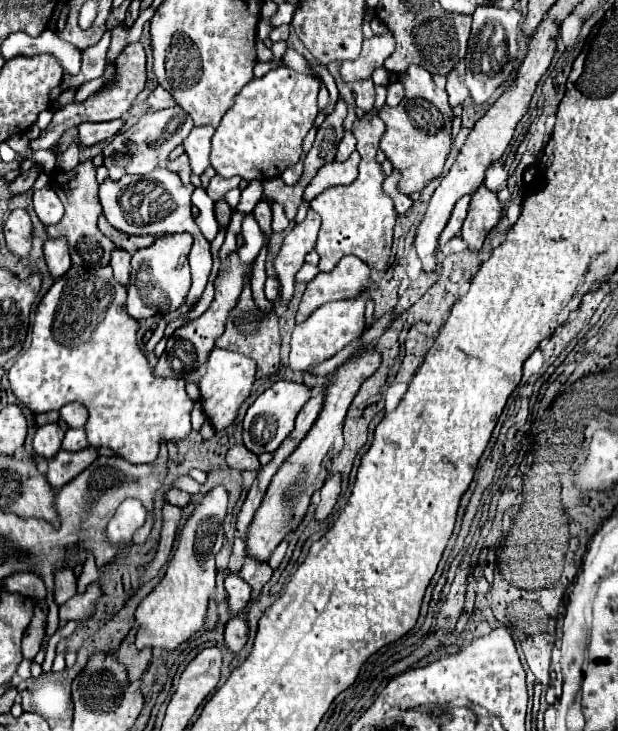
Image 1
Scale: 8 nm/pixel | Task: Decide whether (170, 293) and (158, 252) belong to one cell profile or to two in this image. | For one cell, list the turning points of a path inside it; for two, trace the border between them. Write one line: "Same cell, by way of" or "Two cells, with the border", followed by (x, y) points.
Same cell, by way of (160, 274)

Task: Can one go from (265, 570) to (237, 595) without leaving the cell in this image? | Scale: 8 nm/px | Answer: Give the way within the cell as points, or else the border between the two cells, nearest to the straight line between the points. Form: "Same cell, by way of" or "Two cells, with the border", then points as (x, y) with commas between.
Two cells, with the border (239, 573), (244, 582), (247, 582), (251, 588), (250, 604)

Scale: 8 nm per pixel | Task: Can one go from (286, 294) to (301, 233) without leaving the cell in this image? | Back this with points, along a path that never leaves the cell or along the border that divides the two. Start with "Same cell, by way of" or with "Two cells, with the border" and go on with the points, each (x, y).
Same cell, by way of (287, 291), (280, 265)

